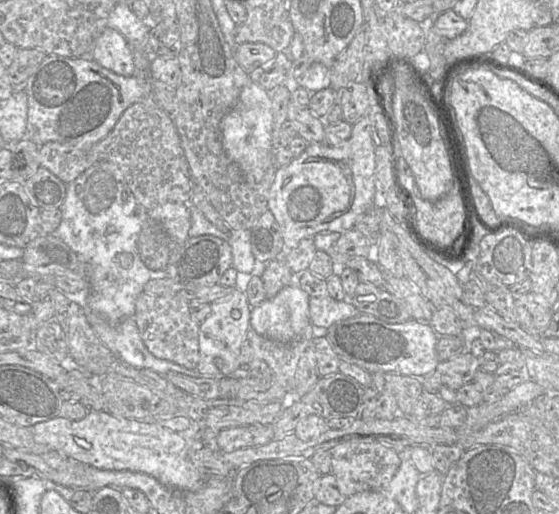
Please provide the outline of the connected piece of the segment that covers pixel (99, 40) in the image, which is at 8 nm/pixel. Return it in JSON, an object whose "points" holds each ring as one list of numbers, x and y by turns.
{"points":[[107,27,94,41,90,57,102,67,122,76,134,76,130,44,117,30]]}

